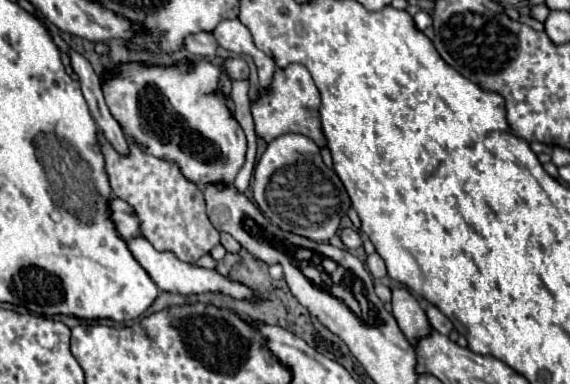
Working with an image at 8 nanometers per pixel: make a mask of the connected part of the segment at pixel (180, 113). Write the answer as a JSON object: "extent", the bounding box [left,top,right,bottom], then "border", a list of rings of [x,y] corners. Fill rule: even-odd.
{"extent":[103,62,247,186],"border":[[[209,62],[171,68],[125,64],[115,70],[111,80],[103,82],[103,94],[115,120],[139,144],[145,144],[149,154],[175,160],[183,176],[197,186],[217,180],[231,184],[245,164],[247,140],[227,110],[223,94],[217,94],[219,74],[221,68]]]}

